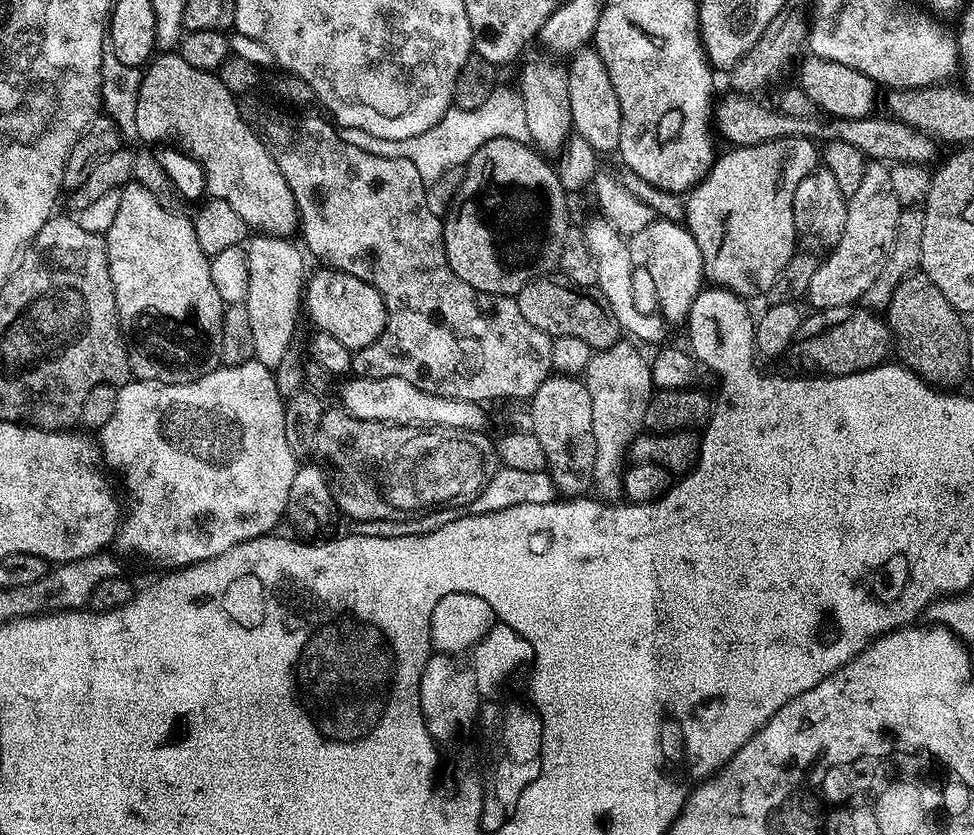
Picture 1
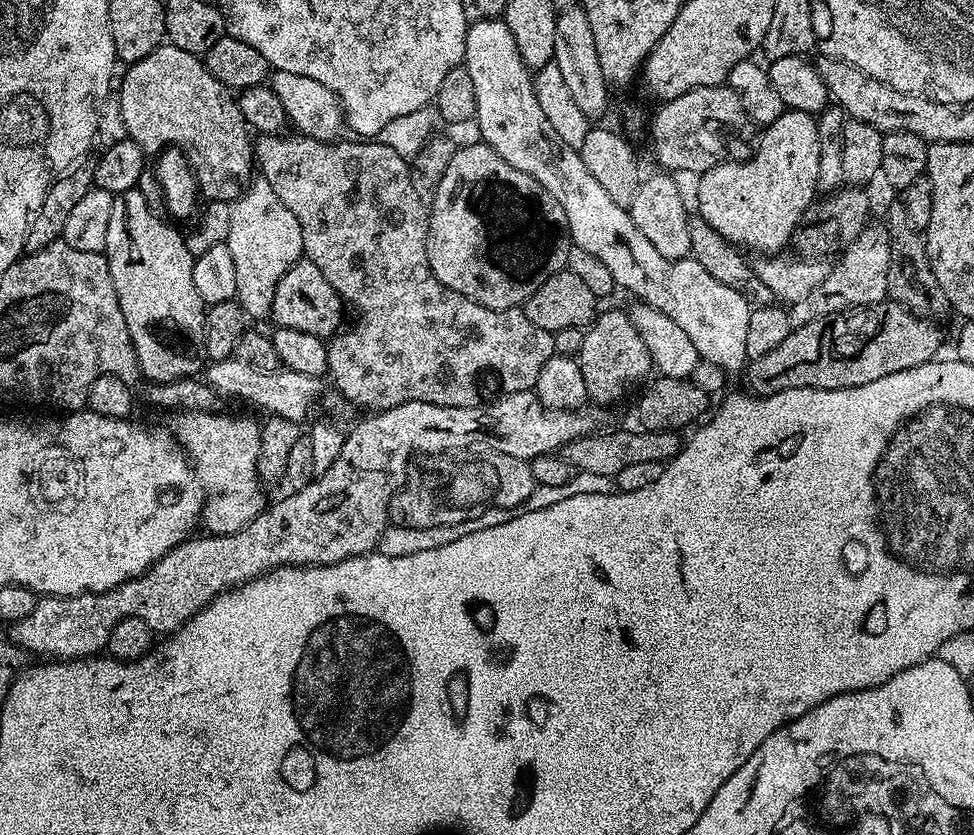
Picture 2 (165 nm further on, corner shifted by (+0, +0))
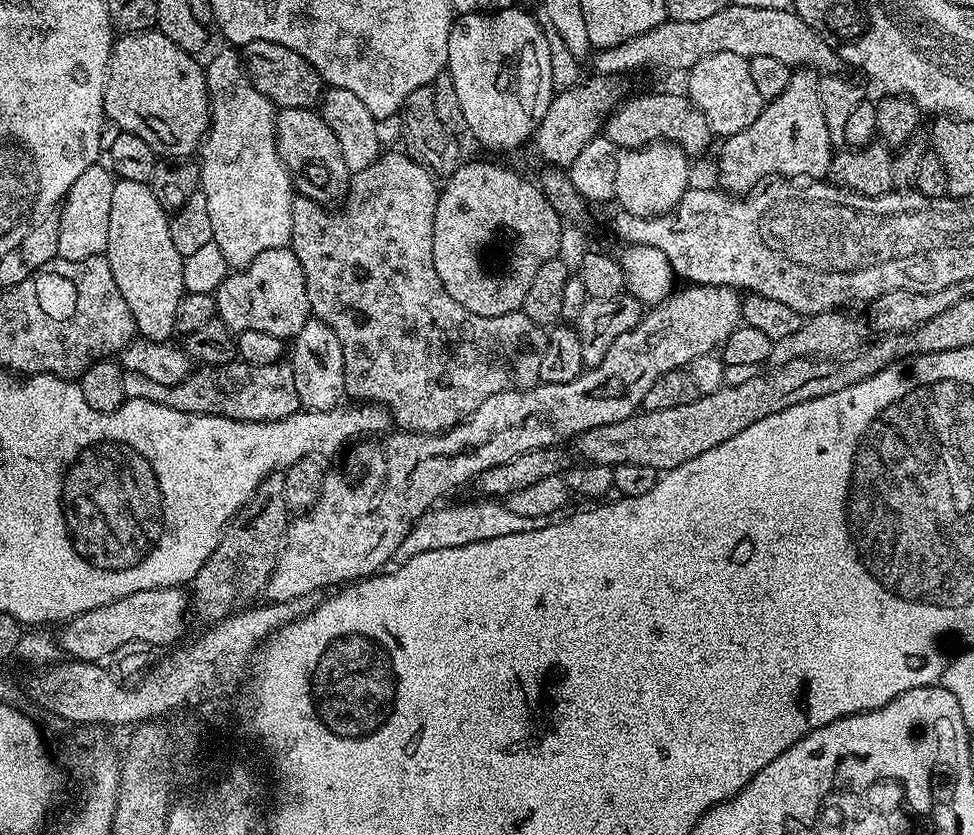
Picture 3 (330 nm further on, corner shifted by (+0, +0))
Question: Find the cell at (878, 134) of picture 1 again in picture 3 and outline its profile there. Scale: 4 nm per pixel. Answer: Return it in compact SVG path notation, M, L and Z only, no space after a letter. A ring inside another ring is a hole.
M648 92L645 96L621 99L604 121L602 134L614 142L617 149L645 148L658 140L677 144L689 157L700 156L714 141L714 134L698 106L694 106L687 95L676 92Z

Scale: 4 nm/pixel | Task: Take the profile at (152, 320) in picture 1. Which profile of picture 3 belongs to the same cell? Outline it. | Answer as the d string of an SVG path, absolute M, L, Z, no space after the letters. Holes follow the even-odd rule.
M117 179L114 194L110 194L110 234L106 259L130 306L136 331L145 340L173 339L176 332L176 315L182 298L186 295L183 284L185 257L174 250L170 238L169 217L154 198L151 187L142 182Z

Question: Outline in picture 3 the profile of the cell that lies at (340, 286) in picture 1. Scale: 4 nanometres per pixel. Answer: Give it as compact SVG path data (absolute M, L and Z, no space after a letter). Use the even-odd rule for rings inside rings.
M291 247L262 250L245 268L233 271L215 290L216 314L229 331L239 334L246 330L262 330L262 334L274 334L280 340L291 341L306 326L312 307L306 294L306 278L302 274L302 262L294 255Z

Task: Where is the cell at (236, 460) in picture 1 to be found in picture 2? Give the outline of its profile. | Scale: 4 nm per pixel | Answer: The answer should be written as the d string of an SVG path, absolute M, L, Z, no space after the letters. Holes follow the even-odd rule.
M180 410L171 435L192 465L204 494L202 524L209 533L225 536L242 530L266 507L256 463L260 457L260 424L248 416L227 416L217 410Z

